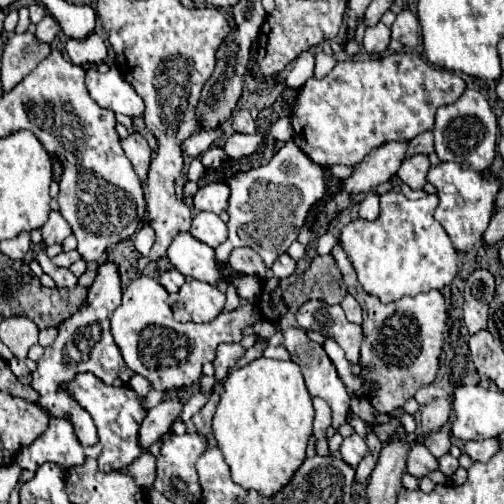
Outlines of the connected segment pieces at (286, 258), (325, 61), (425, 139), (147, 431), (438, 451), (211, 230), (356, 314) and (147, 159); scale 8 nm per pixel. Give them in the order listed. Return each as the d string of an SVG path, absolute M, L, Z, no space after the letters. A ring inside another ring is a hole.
M283 254L283 256L279 256L279 260L273 264L271 270L273 270L275 278L287 278L287 276L291 276L291 274L295 272L295 260L291 260L289 254Z
M319 52L317 58L315 58L315 74L313 74L313 78L325 78L331 72L333 66L335 66L333 54L331 52Z
M423 132L419 136L415 136L409 142L409 150L407 156L415 156L415 154L431 154L433 152L433 136L431 132Z
M177 400L161 402L155 408L151 408L139 428L139 446L147 450L153 442L157 442L169 430L169 426L173 424L173 420L181 412L181 408L183 408L183 404Z
M439 430L439 432L429 434L429 436L425 438L425 442L423 442L423 444L427 446L427 450L429 450L435 458L441 458L441 456L443 456L443 454L447 454L447 452L449 452L449 448L451 448L451 436Z
M199 212L193 218L189 234L193 238L197 238L199 242L211 246L211 248L217 248L221 242L227 240L227 226L217 214L213 214L213 212Z
M345 296L345 300L341 302L341 306L345 310L347 320L351 320L355 324L361 324L361 306L359 306L359 302L353 296Z
M131 132L129 138L121 140L121 146L123 146L127 158L131 160L139 180L145 182L147 180L147 170L149 170L149 164L151 164L151 148L149 148L147 140L141 134Z

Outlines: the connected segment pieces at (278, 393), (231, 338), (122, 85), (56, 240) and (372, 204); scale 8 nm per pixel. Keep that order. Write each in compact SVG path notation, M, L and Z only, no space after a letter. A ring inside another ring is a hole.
M261 356L233 370L225 380L225 390L221 392L221 400L213 416L213 434L219 442L225 462L231 468L233 480L243 488L259 490L263 496L271 496L277 490L281 490L283 484L291 480L291 476L305 460L305 448L307 448L307 438L311 436L313 412L315 410L311 408L311 396L305 388L299 364Z
M149 276L135 278L123 292L121 306L111 316L111 334L119 346L125 364L151 382L153 390L169 392L189 388L199 382L201 366L215 360L217 346L223 342L241 342L243 330L261 320L261 312L253 304L241 304L231 312L221 312L213 322L181 324L173 320L167 304L167 290Z
M93 68L85 72L85 84L91 94L91 98L101 106L109 108L115 114L127 114L127 116L143 116L145 104L143 98L133 90L133 86L115 70L101 74Z
M53 210L47 218L47 222L43 224L41 234L43 234L43 244L45 246L61 244L71 234L71 226L67 224L67 220L63 220L63 216L59 216L57 210Z
M369 192L361 202L359 202L359 216L363 220L375 220L379 216L379 196L375 192Z

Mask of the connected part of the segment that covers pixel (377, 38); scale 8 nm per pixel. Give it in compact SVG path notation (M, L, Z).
M379 22L377 26L367 28L363 48L367 54L383 54L389 46L389 38L391 38L391 30L383 22Z

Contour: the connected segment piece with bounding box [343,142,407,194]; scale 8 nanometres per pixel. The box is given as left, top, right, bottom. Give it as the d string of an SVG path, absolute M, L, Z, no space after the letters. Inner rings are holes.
M385 142L383 146L375 148L359 166L351 178L343 182L349 194L361 194L373 190L377 184L387 182L393 178L405 158L407 142Z

